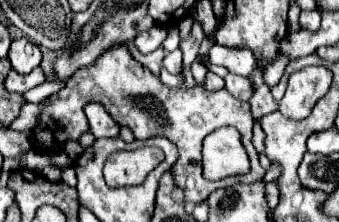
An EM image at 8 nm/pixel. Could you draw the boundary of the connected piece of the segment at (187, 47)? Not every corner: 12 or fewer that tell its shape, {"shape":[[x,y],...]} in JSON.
{"shape":[[194,19],[188,37],[180,43],[186,67],[196,59],[204,37]]}

